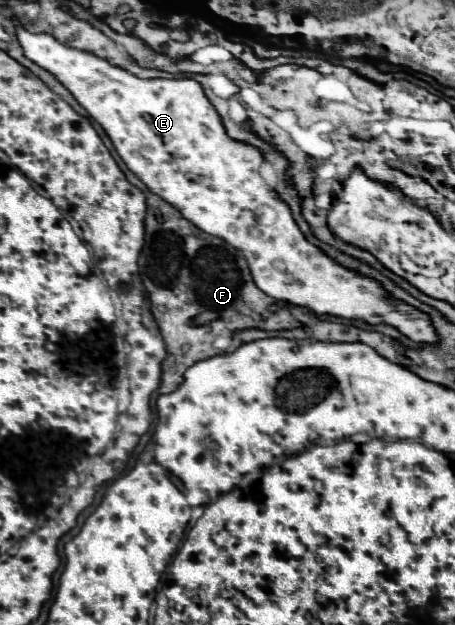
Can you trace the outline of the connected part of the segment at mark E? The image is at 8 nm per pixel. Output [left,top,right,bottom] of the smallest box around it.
[17,24,437,342]

